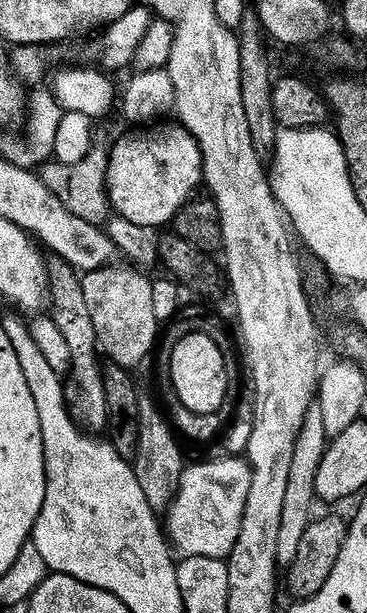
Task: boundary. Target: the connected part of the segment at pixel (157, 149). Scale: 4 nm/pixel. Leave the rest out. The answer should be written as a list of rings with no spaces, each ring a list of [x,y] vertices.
[[[153,123],[148,126],[146,133],[133,133],[130,137],[121,137],[116,142],[112,142],[109,151],[109,163],[107,165],[107,179],[105,186],[107,187],[107,195],[109,196],[109,204],[112,212],[123,219],[131,219],[131,223],[139,223],[140,225],[148,225],[150,227],[158,227],[157,225],[168,226],[181,210],[181,206],[194,196],[193,188],[202,184],[201,176],[201,152],[199,151],[199,143],[191,136],[180,123],[172,123],[173,125],[159,125],[163,123]]]

